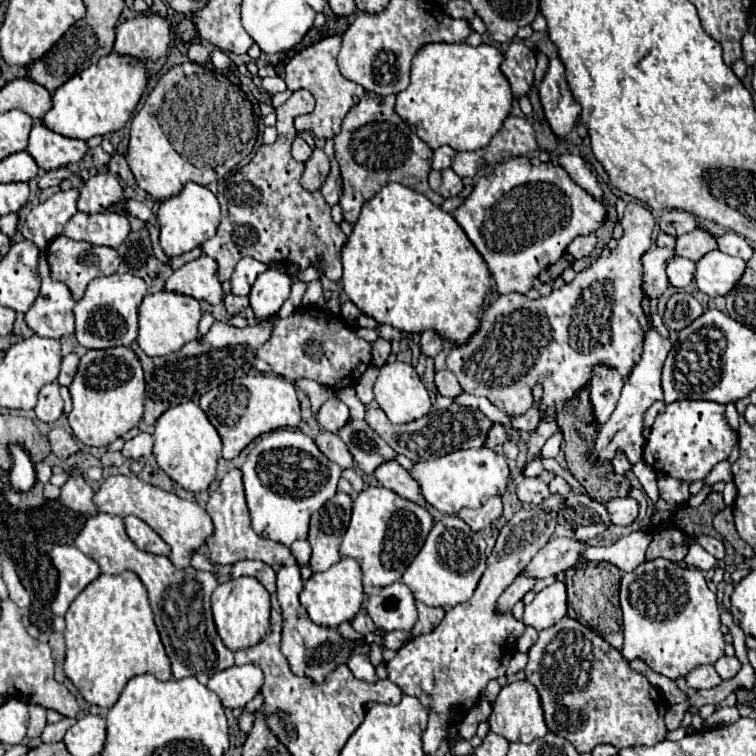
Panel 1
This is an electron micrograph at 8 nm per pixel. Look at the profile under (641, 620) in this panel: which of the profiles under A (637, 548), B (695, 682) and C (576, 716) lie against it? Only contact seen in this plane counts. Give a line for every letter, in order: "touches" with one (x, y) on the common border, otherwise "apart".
A: touches (634, 569)
B: touches (697, 666)
C: touches (623, 656)

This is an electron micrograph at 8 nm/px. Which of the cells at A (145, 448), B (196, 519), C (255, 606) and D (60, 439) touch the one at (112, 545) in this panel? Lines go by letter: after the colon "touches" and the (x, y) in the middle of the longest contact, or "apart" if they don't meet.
A: apart
B: touches (175, 565)
C: touches (215, 624)
D: apart

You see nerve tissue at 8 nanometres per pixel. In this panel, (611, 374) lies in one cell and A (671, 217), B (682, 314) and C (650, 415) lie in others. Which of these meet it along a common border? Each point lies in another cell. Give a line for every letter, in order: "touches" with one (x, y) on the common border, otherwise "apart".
A: apart
B: apart
C: apart

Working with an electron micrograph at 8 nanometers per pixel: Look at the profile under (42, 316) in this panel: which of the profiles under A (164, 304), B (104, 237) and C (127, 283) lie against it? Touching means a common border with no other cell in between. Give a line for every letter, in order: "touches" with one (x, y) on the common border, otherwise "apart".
A: apart
B: apart
C: touches (74, 317)

